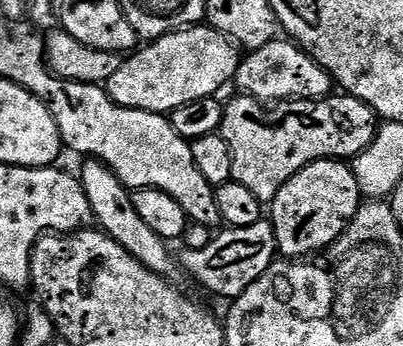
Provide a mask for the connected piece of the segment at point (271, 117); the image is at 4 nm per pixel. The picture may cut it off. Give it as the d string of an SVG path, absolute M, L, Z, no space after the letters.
M351 96L315 98L313 102L293 100L272 105L261 102L259 98L235 97L224 102L224 115L218 133L224 137L226 144L230 144L232 181L250 188L250 192L254 192L262 204L271 203L272 198L278 196L278 188L282 188L290 176L311 162L323 158L355 159L376 138L378 115L365 102Z

